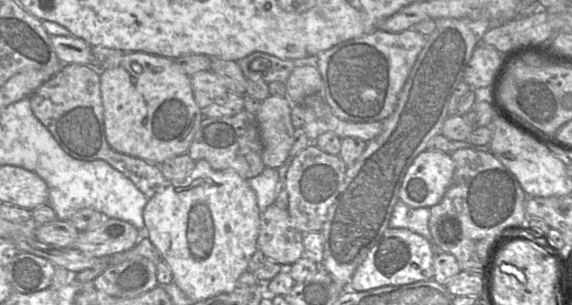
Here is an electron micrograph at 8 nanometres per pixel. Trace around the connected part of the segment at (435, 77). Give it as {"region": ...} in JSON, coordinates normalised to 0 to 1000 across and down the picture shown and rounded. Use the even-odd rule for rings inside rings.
{"region":[[[797,59],[760,66],[760,98],[745,121],[745,144],[733,174],[719,239],[699,302],[691,361],[668,397],[668,433],[642,466],[631,511],[607,548],[601,593],[593,613],[584,659],[577,672],[572,715],[559,761],[565,770],[563,872],[582,918],[601,948],[622,879],[638,849],[645,820],[659,797],[680,748],[689,679],[698,656],[698,626],[712,554],[722,525],[748,485],[752,459],[771,439],[773,413],[783,384],[783,351],[799,282],[811,262],[811,236],[830,157],[843,141],[843,125],[857,92],[857,69]]]}

